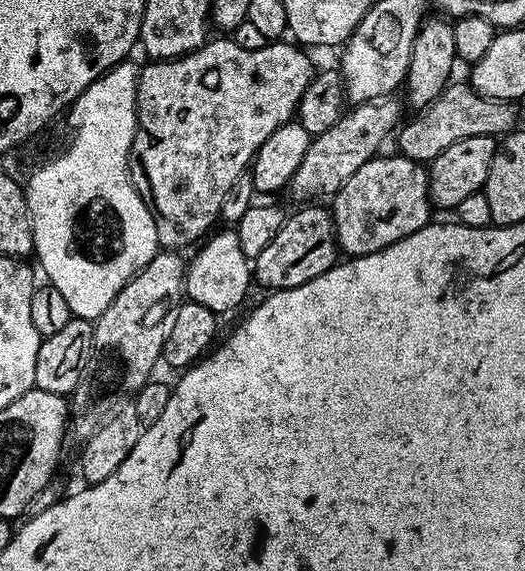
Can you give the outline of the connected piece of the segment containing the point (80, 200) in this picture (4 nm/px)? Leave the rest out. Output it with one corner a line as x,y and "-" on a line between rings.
124,60
93,80
93,84
89,84
89,88
85,88
85,92
66,111
71,139
63,154
45,163
40,170
33,171
31,179
25,182
35,245
33,254
39,257
38,269
43,269
49,285
65,296
76,318
94,320
101,317
105,308
113,304
117,292
121,292
133,275
141,272
141,268
145,268
145,264
149,264
149,260
153,260
153,256
161,250
157,224
145,200
131,183
131,170
127,166
137,126
135,97
139,72
138,65

